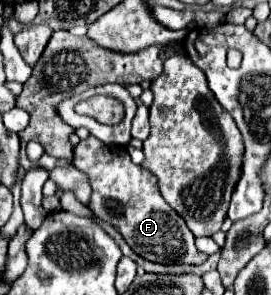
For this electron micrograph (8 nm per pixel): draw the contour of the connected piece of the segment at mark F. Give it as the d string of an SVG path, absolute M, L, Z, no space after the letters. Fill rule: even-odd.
M87 137L75 145L73 165L89 177L93 189L89 209L99 219L111 223L137 255L163 265L201 265L207 259L207 255L195 247L195 235L189 231L185 221L161 197L155 177L135 165L125 147L105 145L95 137Z

